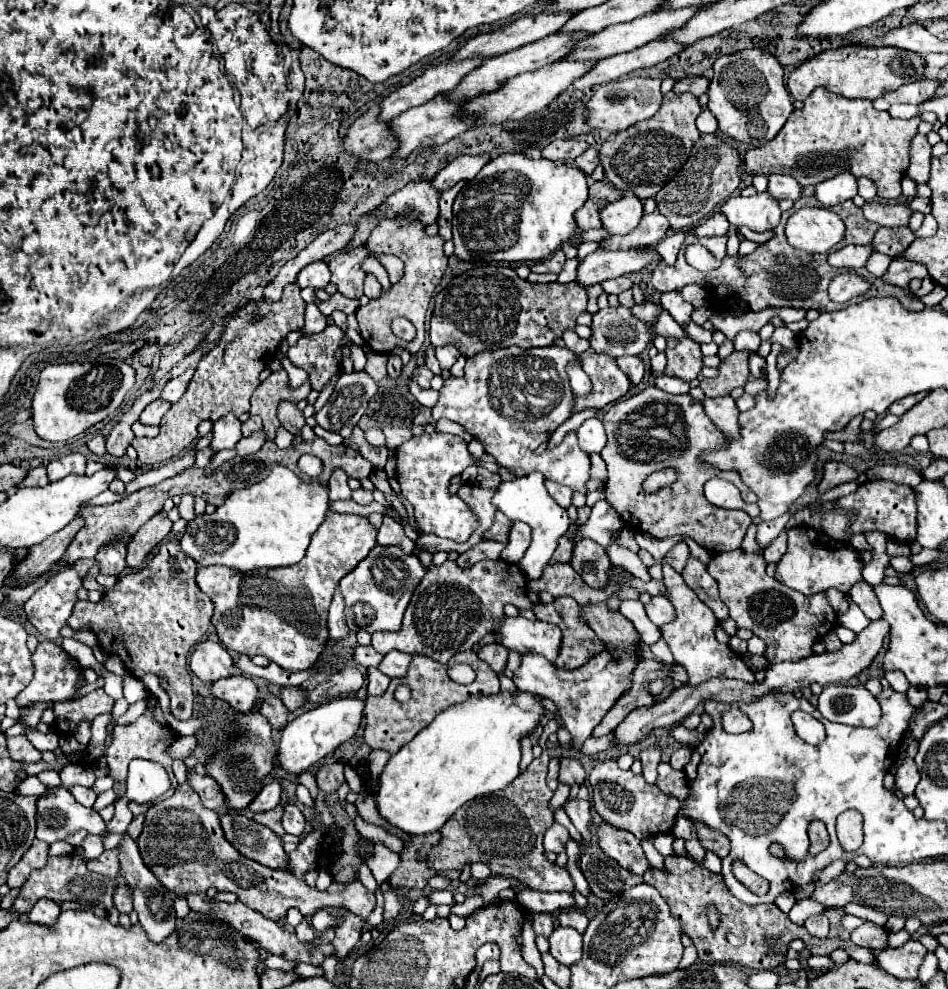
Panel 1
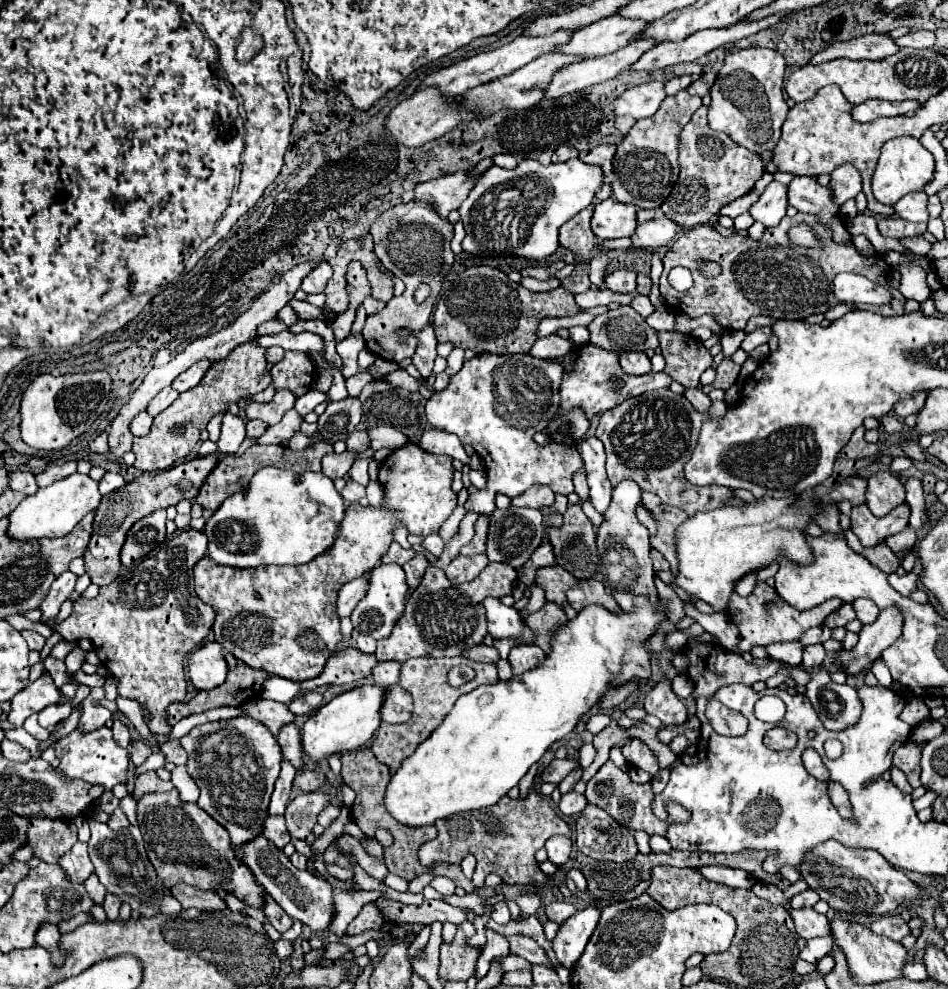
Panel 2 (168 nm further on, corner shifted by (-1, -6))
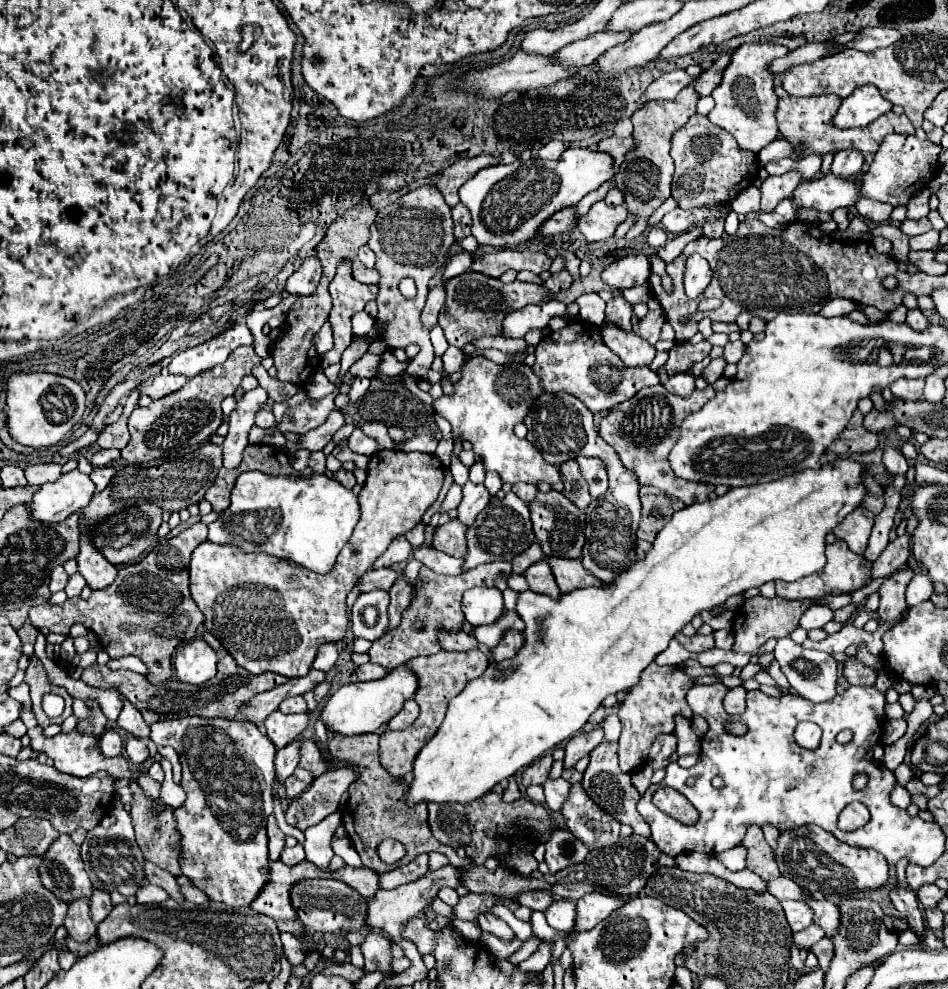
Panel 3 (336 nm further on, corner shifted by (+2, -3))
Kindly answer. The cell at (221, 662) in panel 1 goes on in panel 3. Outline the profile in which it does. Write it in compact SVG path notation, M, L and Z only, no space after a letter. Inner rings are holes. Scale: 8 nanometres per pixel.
M194 640L188 644L180 644L176 648L174 668L176 676L182 682L188 684L208 682L212 676L216 676L216 664L218 656L204 640Z

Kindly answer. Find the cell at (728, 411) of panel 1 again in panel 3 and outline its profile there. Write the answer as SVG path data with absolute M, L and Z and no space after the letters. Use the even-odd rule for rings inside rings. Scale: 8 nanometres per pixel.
M676 374L664 384L664 388L672 394L678 394L678 396L690 396L696 390L692 374Z

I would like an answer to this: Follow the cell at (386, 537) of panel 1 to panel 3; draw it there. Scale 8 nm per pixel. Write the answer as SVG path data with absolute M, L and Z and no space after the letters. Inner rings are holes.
M398 536L396 540L392 540L392 544L388 546L388 550L374 562L374 568L388 568L400 562L406 562L412 554L412 546L404 536Z

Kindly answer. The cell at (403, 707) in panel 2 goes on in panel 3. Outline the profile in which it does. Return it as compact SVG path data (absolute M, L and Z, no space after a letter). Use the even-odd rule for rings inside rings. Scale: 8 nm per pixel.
M408 698L404 708L388 722L390 730L404 730L406 726L410 726L414 720L418 718L418 704L414 702L414 698Z

